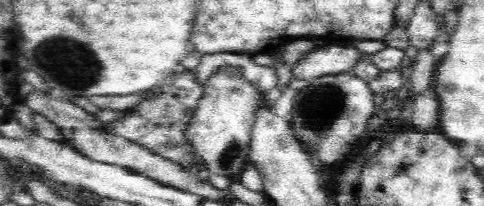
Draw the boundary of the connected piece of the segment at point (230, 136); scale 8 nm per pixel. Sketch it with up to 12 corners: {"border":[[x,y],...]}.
{"border":[[222,67],[184,132],[208,172],[239,176],[258,110],[271,106]]}

